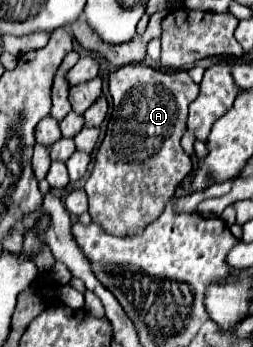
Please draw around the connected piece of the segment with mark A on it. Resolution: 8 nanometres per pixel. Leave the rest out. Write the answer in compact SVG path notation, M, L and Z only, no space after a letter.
M127 64L109 76L109 92L113 98L113 112L107 124L107 134L97 150L91 176L85 182L89 198L91 220L97 222L109 234L137 234L141 226L147 226L161 214L165 202L175 194L177 184L193 170L189 154L181 148L181 136L187 130L187 108L197 98L199 86L189 78L185 70L159 72L151 66Z

